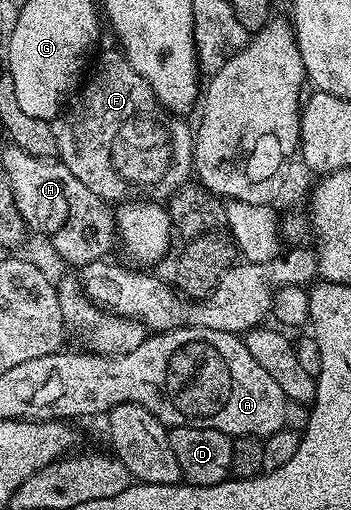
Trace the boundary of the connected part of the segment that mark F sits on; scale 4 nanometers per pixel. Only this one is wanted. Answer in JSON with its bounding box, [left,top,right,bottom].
[52,49,193,204]

